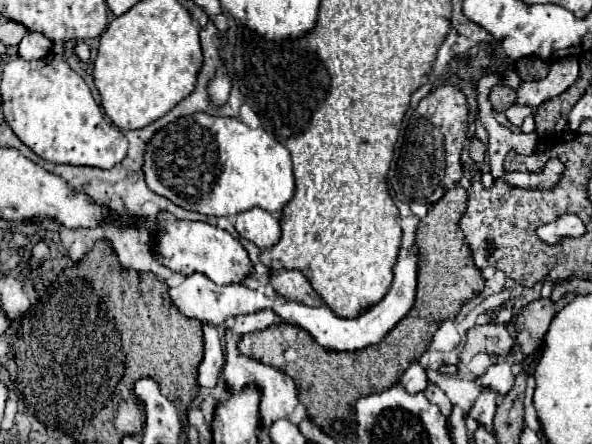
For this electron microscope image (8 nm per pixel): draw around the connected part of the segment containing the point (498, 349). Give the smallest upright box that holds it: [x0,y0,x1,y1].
[459,325,511,363]

